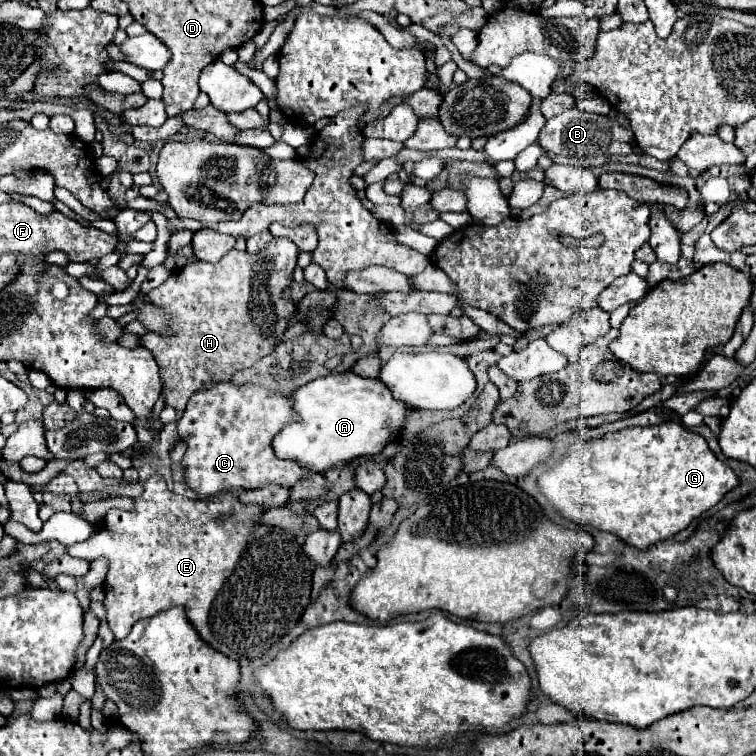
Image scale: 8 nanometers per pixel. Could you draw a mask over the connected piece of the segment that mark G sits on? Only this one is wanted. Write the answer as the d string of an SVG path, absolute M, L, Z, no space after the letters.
M666 422L660 426L626 428L590 442L578 442L562 462L538 478L538 486L564 518L612 532L620 540L646 550L658 540L672 538L680 530L688 528L694 518L716 506L726 492L740 486L740 478L730 466L714 456L700 434L690 432L682 424Z

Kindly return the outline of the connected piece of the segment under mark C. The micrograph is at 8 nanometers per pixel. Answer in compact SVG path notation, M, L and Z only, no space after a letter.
M216 382L206 388L200 388L190 400L188 406L178 420L178 434L180 440L186 444L186 452L182 456L184 478L186 484L200 496L214 496L218 492L232 492L232 490L256 490L268 484L278 484L292 488L298 480L308 478L312 472L302 468L294 460L280 460L272 450L272 438L290 422L296 422L298 414L292 408L292 396L272 392L258 384L242 384L236 386L232 382Z

